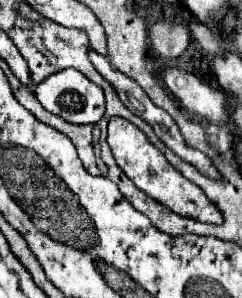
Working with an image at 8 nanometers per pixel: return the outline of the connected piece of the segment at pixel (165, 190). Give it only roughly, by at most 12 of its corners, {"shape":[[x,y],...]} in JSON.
{"shape":[[113,117],[117,165],[181,217],[221,223],[221,211],[131,121]]}

